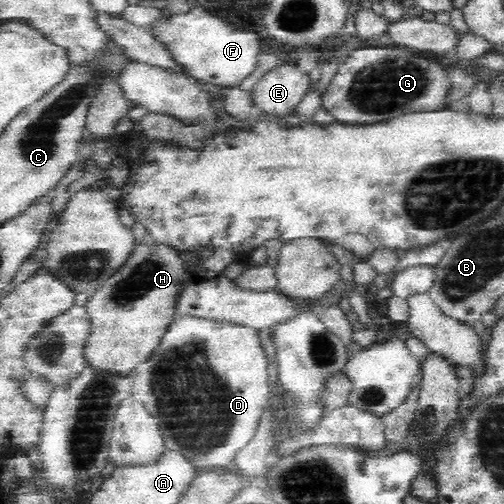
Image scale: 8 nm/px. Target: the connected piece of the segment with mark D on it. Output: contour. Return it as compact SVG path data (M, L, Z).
M192 315L179 316L167 328L166 334L161 338L160 344L148 360L142 361L135 370L133 396L148 409L152 416L156 416L160 431L165 440L165 448L184 453L199 466L199 469L226 468L235 458L235 454L246 446L255 434L256 425L264 406L268 404L270 396L270 380L268 380L268 359L264 348L260 345L259 330L246 325L234 324L230 321L210 319L210 317L197 317Z

